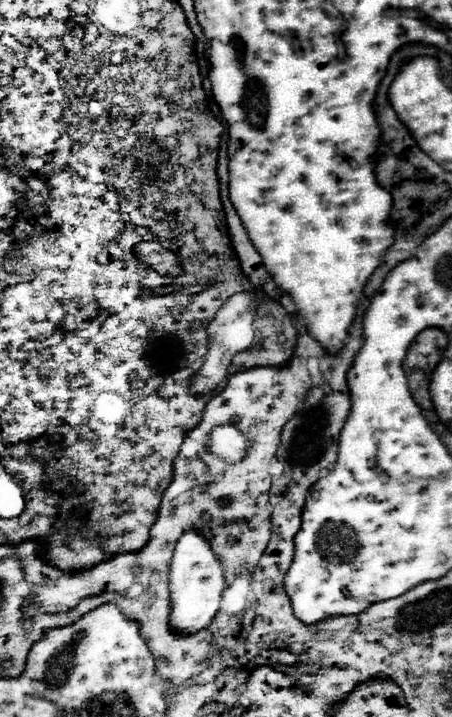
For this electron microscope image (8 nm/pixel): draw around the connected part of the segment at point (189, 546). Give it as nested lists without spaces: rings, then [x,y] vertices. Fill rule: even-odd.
[[[197,528],[183,532],[177,540],[175,554],[171,560],[169,572],[169,586],[171,586],[171,628],[177,632],[193,634],[201,628],[207,628],[213,616],[219,612],[219,602],[225,592],[225,578],[223,578],[223,562],[215,556],[209,538],[203,536]]]

